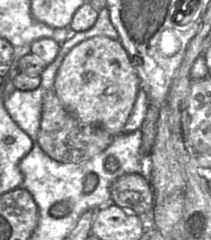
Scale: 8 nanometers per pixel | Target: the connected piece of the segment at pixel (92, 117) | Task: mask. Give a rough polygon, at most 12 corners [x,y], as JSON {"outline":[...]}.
{"outline":[[120,41],[74,46],[54,81],[77,120],[123,132],[141,81]]}

